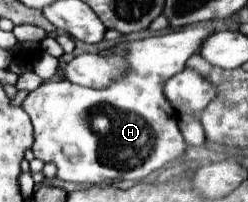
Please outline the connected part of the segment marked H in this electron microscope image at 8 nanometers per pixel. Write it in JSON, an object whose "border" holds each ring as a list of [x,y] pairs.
{"border":[[[187,27],[179,31],[167,31],[141,41],[129,41],[117,49],[103,49],[99,55],[123,57],[127,61],[127,73],[115,83],[103,89],[91,89],[81,85],[69,85],[69,81],[45,81],[41,87],[31,91],[23,101],[23,109],[31,117],[35,129],[35,143],[31,151],[41,161],[53,161],[57,165],[57,177],[75,183],[107,183],[115,179],[141,181],[165,163],[181,157],[187,149],[183,135],[177,127],[177,113],[163,95],[163,85],[175,73],[185,69],[185,61],[197,53],[203,39],[211,33],[205,27]]]}

